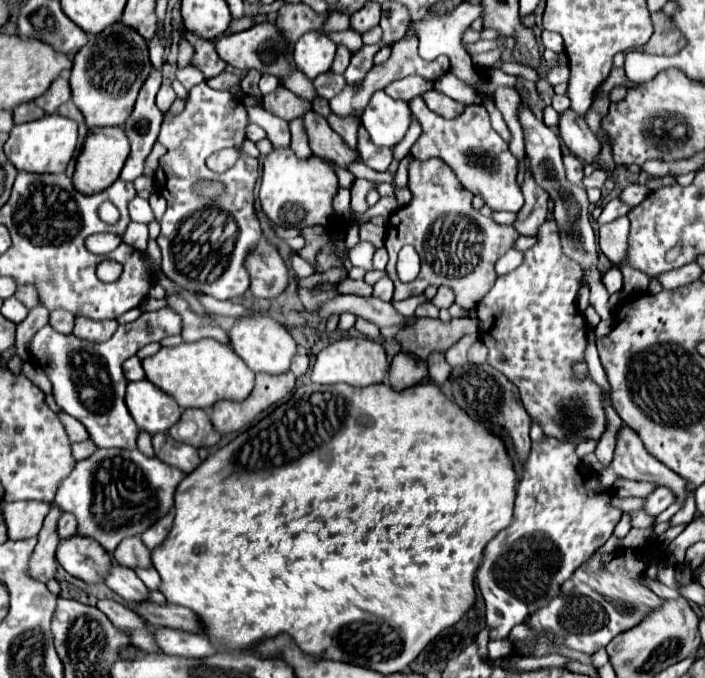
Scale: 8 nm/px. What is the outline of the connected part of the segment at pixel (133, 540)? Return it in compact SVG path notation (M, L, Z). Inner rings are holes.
M130 537L126 541L122 541L118 545L118 549L114 551L114 559L130 569L138 569L138 567L152 567L150 561L150 549L146 549L146 545L140 541L140 537Z

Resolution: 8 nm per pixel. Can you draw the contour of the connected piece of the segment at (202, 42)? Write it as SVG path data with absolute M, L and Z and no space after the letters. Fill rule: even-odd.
M186 33L186 39L194 45L196 53L194 53L194 67L198 67L206 79L210 77L216 77L220 75L228 63L218 59L218 53L216 53L216 47L214 47L214 41L206 41L206 39L198 39L196 35L190 35Z

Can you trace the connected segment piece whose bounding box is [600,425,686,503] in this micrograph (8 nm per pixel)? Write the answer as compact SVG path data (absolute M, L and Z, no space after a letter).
M622 425L620 431L618 431L618 435L616 435L616 451L614 451L614 461L612 461L612 465L600 473L600 481L602 481L604 487L612 487L616 479L654 481L654 483L658 483L658 485L670 487L670 489L676 493L678 503L684 503L684 495L686 495L686 493L684 493L684 487L686 487L686 481L684 481L680 475L676 475L674 471L670 471L670 469L668 469L664 463L660 463L656 457L652 457L652 455L646 451L646 447L642 445L642 441L640 441L640 437L636 435L636 431L632 431L632 429L626 427L626 425Z

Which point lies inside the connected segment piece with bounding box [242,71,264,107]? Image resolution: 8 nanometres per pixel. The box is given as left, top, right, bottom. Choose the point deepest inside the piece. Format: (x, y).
(250, 83)

